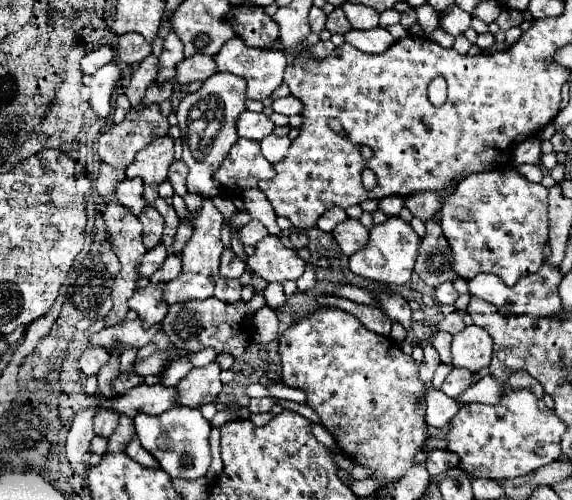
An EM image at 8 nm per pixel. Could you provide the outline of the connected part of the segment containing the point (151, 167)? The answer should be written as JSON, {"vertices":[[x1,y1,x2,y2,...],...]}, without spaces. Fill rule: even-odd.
{"vertices":[[163,136,143,148,143,152,139,152,135,156,135,162,127,168,127,178,139,176,145,182,143,198,147,200,147,204,153,204,159,198,157,188,167,178,173,160,173,138]]}

